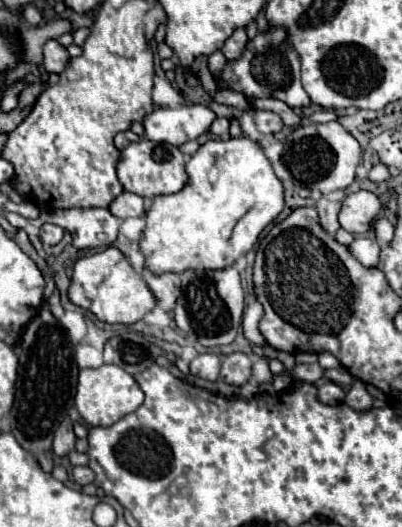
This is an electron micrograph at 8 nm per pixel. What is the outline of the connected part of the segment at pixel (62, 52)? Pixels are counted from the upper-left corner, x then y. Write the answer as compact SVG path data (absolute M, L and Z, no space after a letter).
M56 39L46 41L46 45L44 45L44 67L48 73L62 73L68 59L70 59L70 55L68 55L64 45L60 45Z

